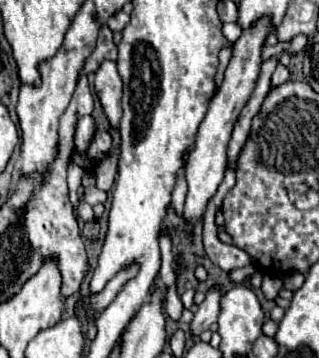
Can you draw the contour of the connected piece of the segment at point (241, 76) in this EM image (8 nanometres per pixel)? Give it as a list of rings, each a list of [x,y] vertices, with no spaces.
[[[263,16],[263,18],[255,20],[249,28],[245,28],[245,32],[241,34],[241,38],[233,44],[233,54],[231,54],[229,66],[225,70],[223,84],[219,86],[217,94],[213,96],[213,100],[209,104],[209,110],[207,110],[207,116],[205,116],[205,120],[199,126],[195,148],[189,154],[189,162],[185,166],[185,176],[187,176],[189,192],[187,192],[187,200],[185,200],[183,218],[189,224],[193,224],[193,222],[197,222],[197,220],[203,218],[209,198],[215,194],[217,186],[223,180],[223,174],[227,170],[227,156],[225,156],[227,144],[229,144],[233,126],[235,126],[235,122],[239,118],[239,112],[249,102],[249,98],[251,98],[251,94],[255,90],[257,78],[261,74],[261,64],[263,64],[261,50],[265,46],[265,38],[267,38],[269,30],[271,30],[271,18]]]

